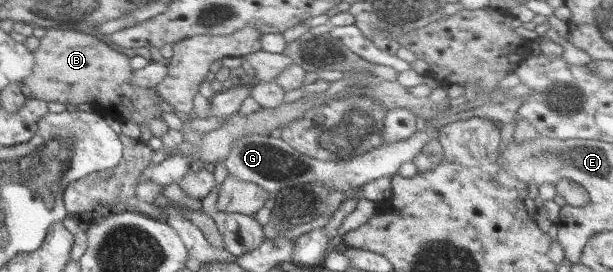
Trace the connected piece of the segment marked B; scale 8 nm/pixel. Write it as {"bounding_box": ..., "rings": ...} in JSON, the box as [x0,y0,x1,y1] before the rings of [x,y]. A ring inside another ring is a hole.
{"bounding_box":[19,28,167,138],"rings":[[[48,28],[38,39],[39,45],[32,51],[33,71],[19,82],[19,90],[25,99],[34,98],[55,103],[89,103],[103,109],[113,109],[121,121],[133,121],[136,125],[147,125],[151,134],[160,138],[167,131],[161,114],[159,98],[155,91],[129,86],[133,69],[129,65],[129,54],[107,45],[95,35],[73,29]]]}

